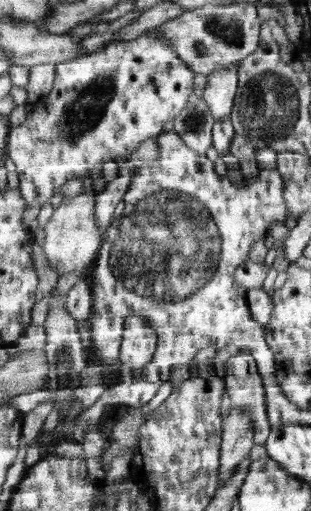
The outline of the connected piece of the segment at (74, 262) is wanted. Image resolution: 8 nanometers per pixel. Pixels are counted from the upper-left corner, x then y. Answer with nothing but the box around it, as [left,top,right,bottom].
[44,191,103,274]

